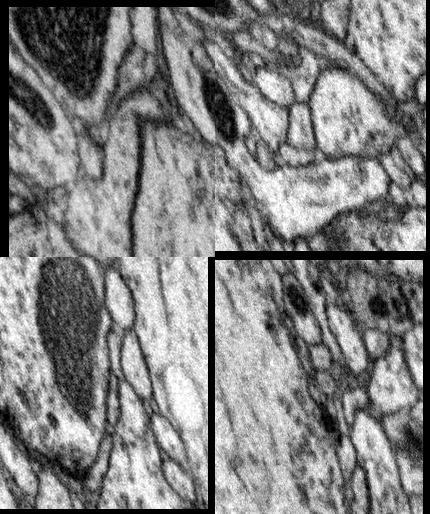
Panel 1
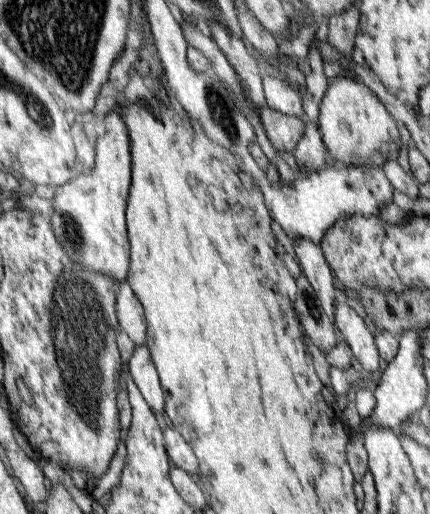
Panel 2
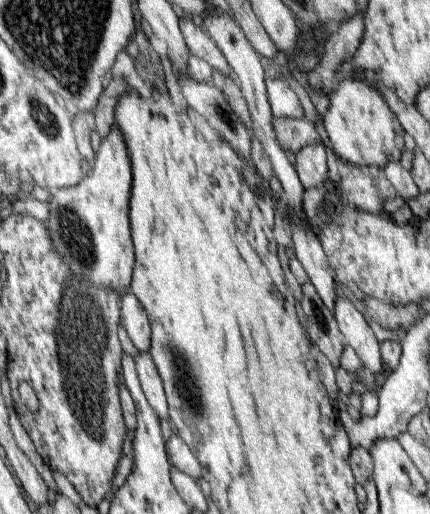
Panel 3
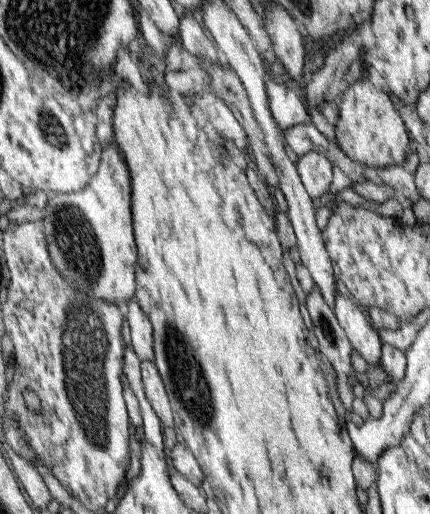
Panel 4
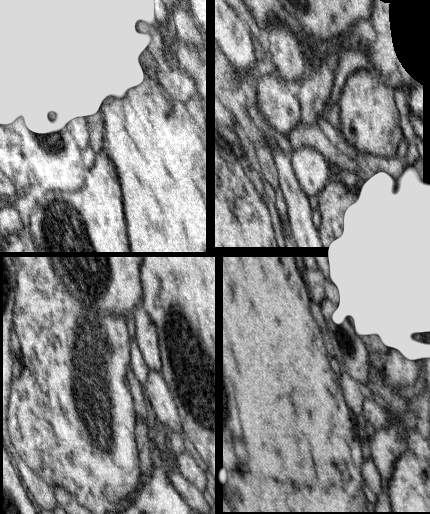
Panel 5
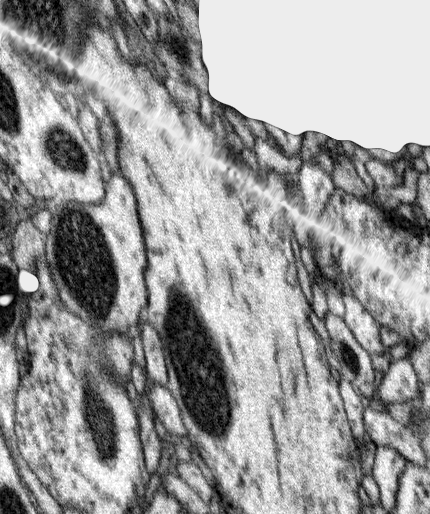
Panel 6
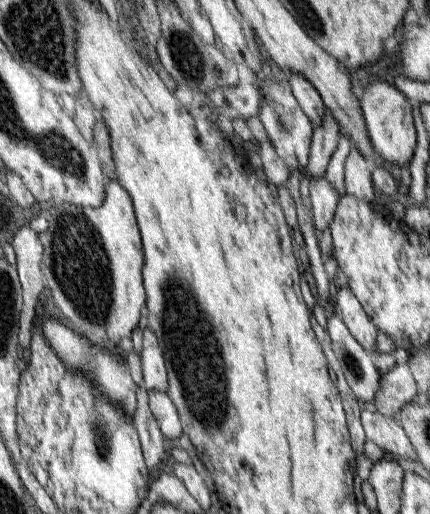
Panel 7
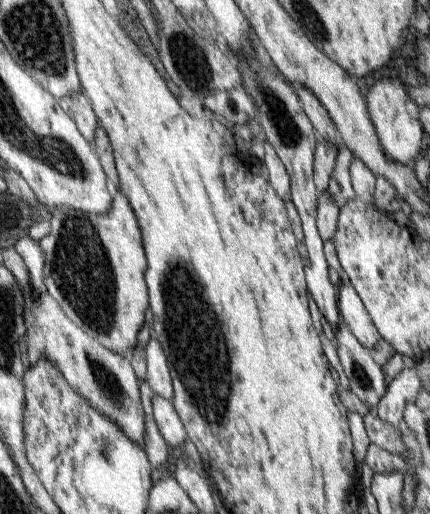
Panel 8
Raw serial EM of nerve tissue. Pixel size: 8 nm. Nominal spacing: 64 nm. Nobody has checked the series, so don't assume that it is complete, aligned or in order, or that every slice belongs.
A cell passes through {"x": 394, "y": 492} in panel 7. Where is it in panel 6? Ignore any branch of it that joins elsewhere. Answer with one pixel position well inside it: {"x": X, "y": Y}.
{"x": 390, "y": 465}

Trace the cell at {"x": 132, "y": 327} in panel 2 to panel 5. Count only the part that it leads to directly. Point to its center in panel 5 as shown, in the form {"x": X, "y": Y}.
{"x": 146, "y": 338}

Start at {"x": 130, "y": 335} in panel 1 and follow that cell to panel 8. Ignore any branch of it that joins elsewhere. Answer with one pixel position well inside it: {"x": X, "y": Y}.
{"x": 168, "y": 421}

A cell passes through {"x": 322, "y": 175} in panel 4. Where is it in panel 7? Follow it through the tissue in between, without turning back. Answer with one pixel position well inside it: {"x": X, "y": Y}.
{"x": 325, "y": 199}

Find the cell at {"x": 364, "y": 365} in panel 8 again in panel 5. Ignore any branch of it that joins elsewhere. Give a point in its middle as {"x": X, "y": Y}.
{"x": 354, "y": 356}

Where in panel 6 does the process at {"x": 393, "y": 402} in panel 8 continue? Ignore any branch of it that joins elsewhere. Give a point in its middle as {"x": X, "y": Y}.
{"x": 401, "y": 384}

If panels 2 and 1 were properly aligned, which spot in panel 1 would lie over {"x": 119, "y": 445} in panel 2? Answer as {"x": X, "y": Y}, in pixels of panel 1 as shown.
{"x": 111, "y": 440}

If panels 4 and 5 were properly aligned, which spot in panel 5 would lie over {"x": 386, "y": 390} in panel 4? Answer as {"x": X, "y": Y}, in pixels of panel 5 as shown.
{"x": 394, "y": 387}

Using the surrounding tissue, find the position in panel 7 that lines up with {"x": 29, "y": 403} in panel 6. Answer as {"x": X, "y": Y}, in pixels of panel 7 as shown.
{"x": 24, "y": 400}

